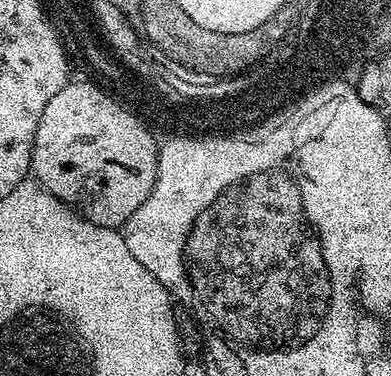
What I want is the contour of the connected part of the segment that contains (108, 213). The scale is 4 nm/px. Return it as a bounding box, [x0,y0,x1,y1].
[31,87,155,228]

